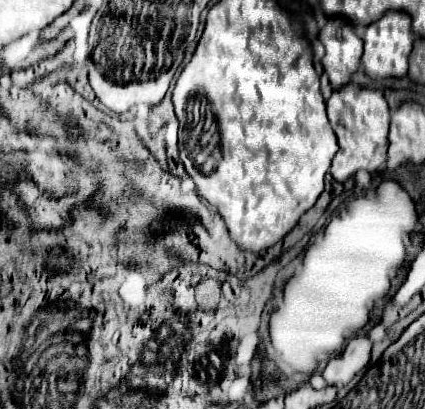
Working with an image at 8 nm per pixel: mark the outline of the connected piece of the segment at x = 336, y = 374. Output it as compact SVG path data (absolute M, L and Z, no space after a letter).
M356 336L348 342L348 346L344 348L344 352L340 352L338 356L330 358L330 362L326 364L322 376L328 384L332 386L342 386L348 384L364 366L364 356L366 364L370 360L370 340L368 336Z

